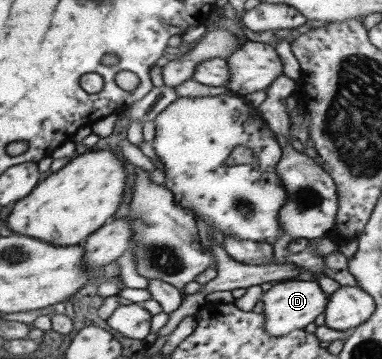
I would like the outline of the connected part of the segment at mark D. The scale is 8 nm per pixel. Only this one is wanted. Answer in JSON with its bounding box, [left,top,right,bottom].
[261,277,328,338]

